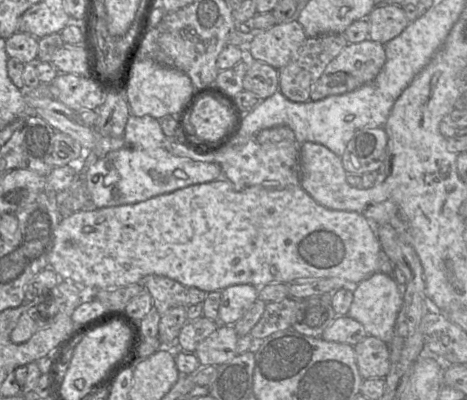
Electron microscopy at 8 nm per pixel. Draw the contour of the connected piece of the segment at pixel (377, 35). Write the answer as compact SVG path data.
M398 5L376 6L367 19L370 23L368 39L383 45L400 35L410 24L403 8Z

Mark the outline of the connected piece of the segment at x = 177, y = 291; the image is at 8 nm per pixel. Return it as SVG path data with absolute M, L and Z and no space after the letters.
M147 275L141 281L153 299L154 309L162 316L170 308L188 306L188 288L165 276Z

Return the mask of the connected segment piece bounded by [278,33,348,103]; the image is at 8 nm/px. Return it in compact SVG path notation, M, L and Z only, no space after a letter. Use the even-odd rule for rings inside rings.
M343 33L307 37L293 60L279 71L279 90L293 102L310 100L310 93L327 65L348 45Z

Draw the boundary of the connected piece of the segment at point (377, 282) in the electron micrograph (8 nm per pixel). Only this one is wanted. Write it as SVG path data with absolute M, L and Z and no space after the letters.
M376 271L353 287L353 301L348 316L360 322L369 336L390 344L395 322L402 306L402 288L392 275Z

